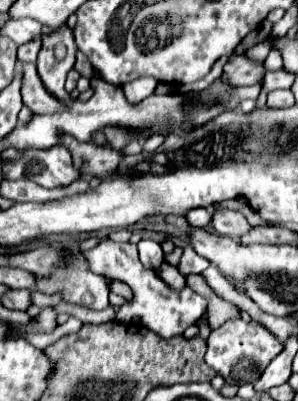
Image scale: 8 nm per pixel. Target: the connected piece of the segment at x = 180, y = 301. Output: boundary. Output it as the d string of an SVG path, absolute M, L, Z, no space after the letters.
M102 239L102 243L90 251L86 251L88 265L94 273L102 275L108 283L112 281L122 281L134 291L132 303L126 303L120 307L116 313L116 319L120 321L130 321L132 317L140 317L142 325L152 329L164 339L182 335L190 325L196 325L196 321L202 317L206 311L206 299L194 293L190 287L184 287L180 293L172 291L152 269L146 269L140 259L138 259L138 249L136 245L130 243L114 243L110 239Z

